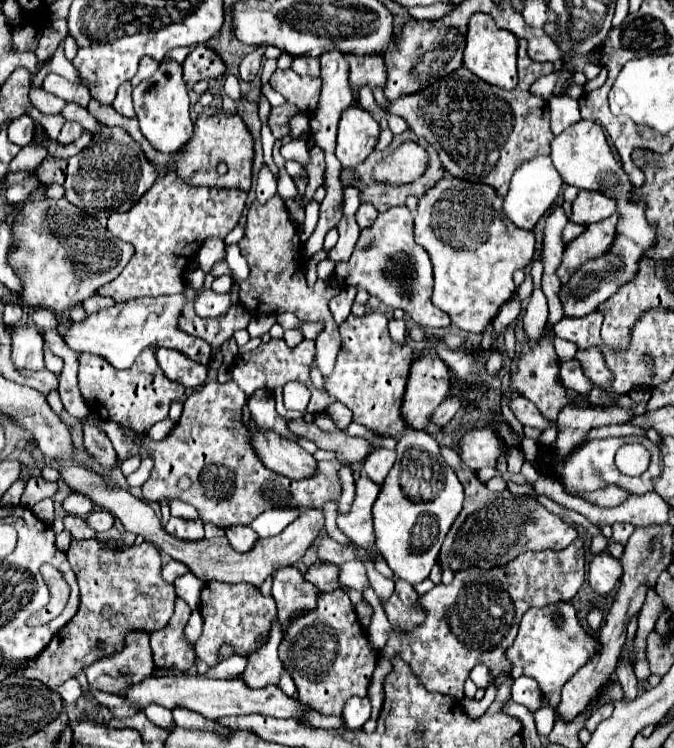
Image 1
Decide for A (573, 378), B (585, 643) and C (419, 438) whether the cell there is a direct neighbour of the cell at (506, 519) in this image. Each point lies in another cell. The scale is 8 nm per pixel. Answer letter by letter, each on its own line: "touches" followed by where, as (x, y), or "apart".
A: apart
B: apart
C: touches (456, 515)

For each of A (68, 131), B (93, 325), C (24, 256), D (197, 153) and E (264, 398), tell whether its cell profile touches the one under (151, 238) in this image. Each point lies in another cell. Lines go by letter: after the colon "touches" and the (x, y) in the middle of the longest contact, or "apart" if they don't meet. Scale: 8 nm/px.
A: apart
B: touches (150, 296)
C: touches (128, 259)
D: touches (203, 185)
E: apart

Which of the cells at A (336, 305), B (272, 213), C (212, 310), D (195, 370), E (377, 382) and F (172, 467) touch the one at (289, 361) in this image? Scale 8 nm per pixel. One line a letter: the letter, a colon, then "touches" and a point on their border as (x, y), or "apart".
A: apart
B: touches (315, 348)
C: apart
D: apart
E: touches (330, 395)
F: touches (240, 387)

